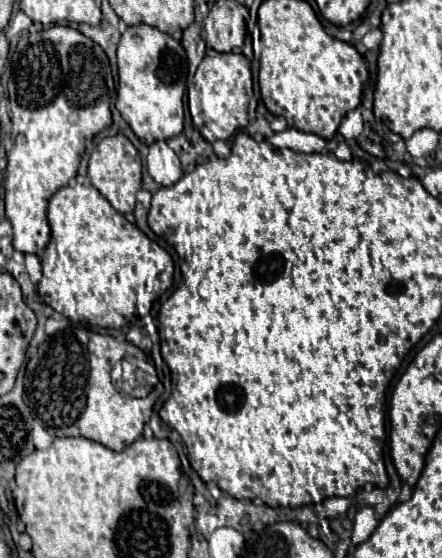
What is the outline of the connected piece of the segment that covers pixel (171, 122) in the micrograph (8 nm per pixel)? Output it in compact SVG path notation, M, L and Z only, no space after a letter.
M128 27L118 43L118 99L116 109L130 125L136 137L150 145L158 139L172 139L184 127L184 91L186 91L186 53L184 47L156 27Z

